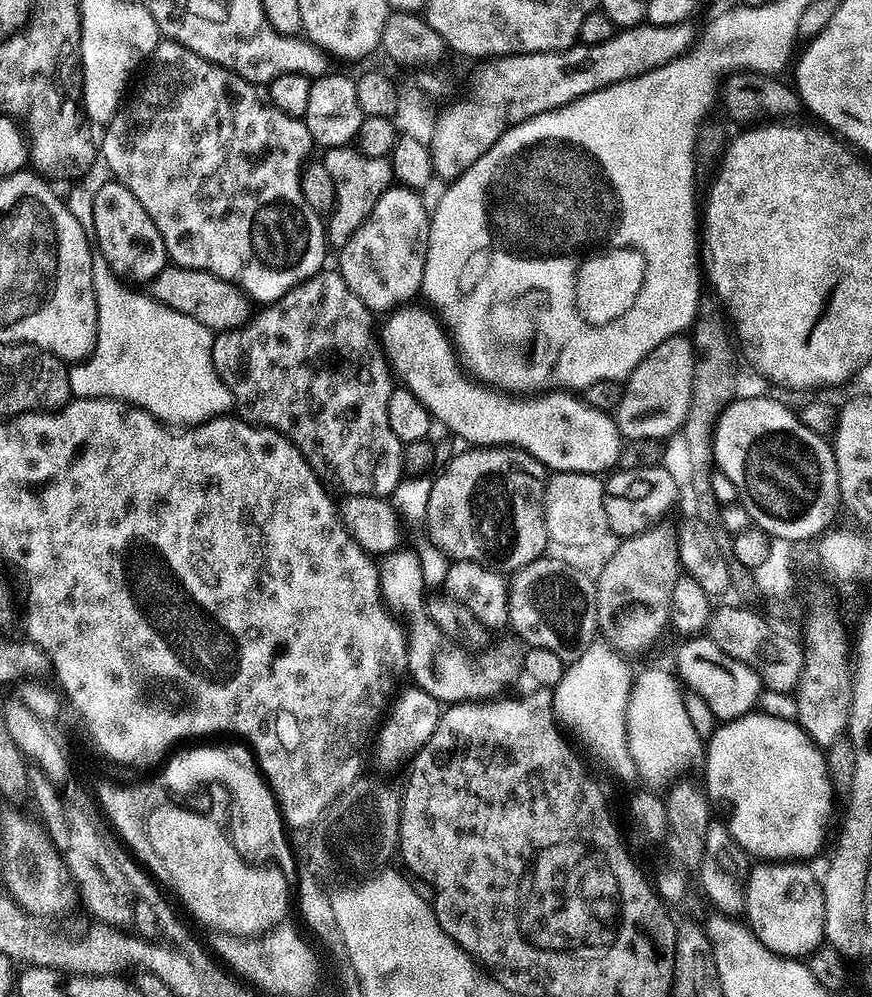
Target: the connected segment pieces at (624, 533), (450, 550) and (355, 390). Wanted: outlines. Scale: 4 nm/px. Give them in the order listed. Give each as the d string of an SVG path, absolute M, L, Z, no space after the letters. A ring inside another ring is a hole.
M661 466L640 469L620 468L613 471L603 483L608 531L619 538L637 536L639 532L644 532L653 524L661 523L667 517L664 515L671 506L673 509L678 500L674 480Z
M472 446L467 450L468 452L460 452L440 473L435 473L432 489L430 490L430 502L426 506L426 518L424 524L426 525L426 535L430 541L431 547L437 548L440 552L445 552L448 558L452 560L465 560L466 562L478 562L487 568L493 568L501 574L511 574L517 572L522 566L526 566L532 560L538 560L545 555L548 546L547 528L544 525L544 510L543 510L543 496L546 476L543 471L527 472L528 467L533 467L534 461L531 454L524 452L521 448L515 446Z
M322 270L310 278L303 280L298 286L291 288L282 298L274 303L261 307L241 328L231 328L228 332L215 333L212 341L212 361L214 370L222 378L222 382L230 390L235 411L249 424L273 428L275 432L285 436L289 442L306 458L306 462L314 470L314 474L329 489L337 488L344 496L382 496L391 497L392 492L400 485L404 471L404 445L400 443L398 434L390 430L390 418L386 418L386 406L390 402L390 394L394 387L394 372L378 339L377 329L372 329L373 313L346 286L339 271Z

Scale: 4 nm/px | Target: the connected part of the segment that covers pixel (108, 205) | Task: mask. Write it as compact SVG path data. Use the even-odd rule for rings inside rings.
M114 178L101 186L94 197L94 226L97 251L103 254L108 267L122 280L146 284L167 267L165 243L158 228L138 198L130 193L125 184L118 183Z

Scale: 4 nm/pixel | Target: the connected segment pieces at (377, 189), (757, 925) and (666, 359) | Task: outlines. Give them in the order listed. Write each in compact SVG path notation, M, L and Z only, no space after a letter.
M355 146L330 148L323 155L322 162L331 180L334 181L336 195L336 205L326 220L326 235L329 245L339 250L346 246L354 230L358 230L358 226L366 222L370 210L374 210L374 205L378 203L378 198L382 198L387 188L393 187L392 162L387 156L372 158L362 154Z
M760 862L749 871L748 883L744 885L743 915L748 927L760 939L762 946L774 950L780 956L807 958L825 943L821 877L817 873L815 876L808 866L804 862Z
M687 335L671 336L659 343L625 381L622 402L614 413L621 435L628 440L659 441L677 433L689 412L695 365L696 351Z

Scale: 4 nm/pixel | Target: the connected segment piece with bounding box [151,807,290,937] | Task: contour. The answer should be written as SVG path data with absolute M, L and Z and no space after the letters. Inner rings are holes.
M187 807L185 812L173 808L158 811L151 823L152 843L156 851L163 856L164 863L176 880L180 888L179 903L184 903L192 911L194 919L206 928L210 924L220 924L220 928L230 929L230 936L244 937L248 932L266 928L277 917L290 912L288 906L289 877L282 874L282 870L275 866L250 866L249 861L243 860L238 850L232 844L232 837L223 827L220 828L208 816Z

